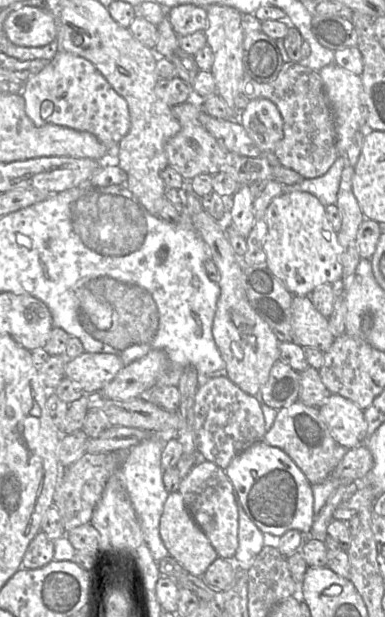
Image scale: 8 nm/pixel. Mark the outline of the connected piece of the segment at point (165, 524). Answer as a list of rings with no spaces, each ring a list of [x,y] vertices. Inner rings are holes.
[[[179,491],[169,493],[160,520],[160,536],[173,557],[188,573],[203,576],[208,566],[218,557],[209,539],[189,514]]]

